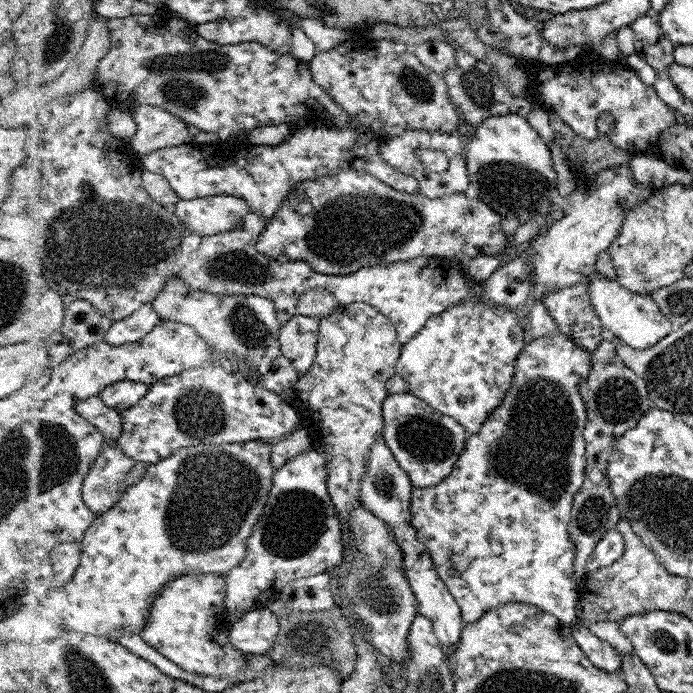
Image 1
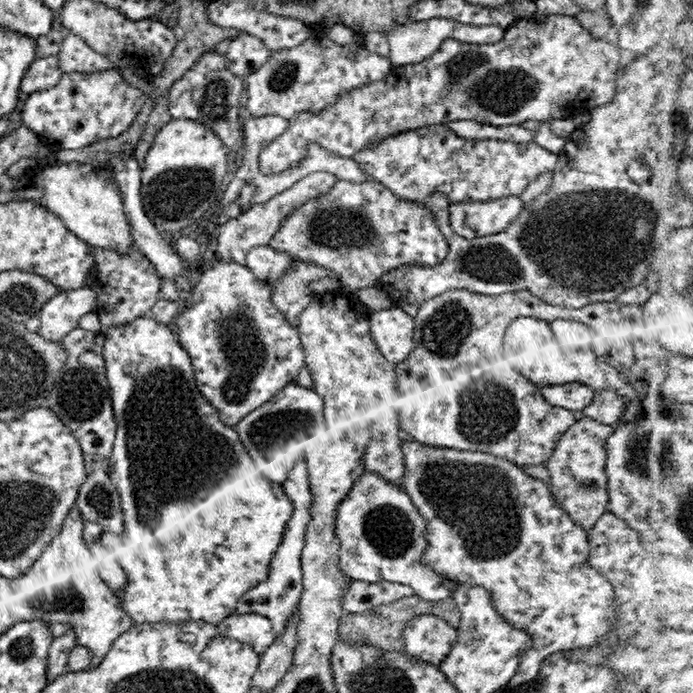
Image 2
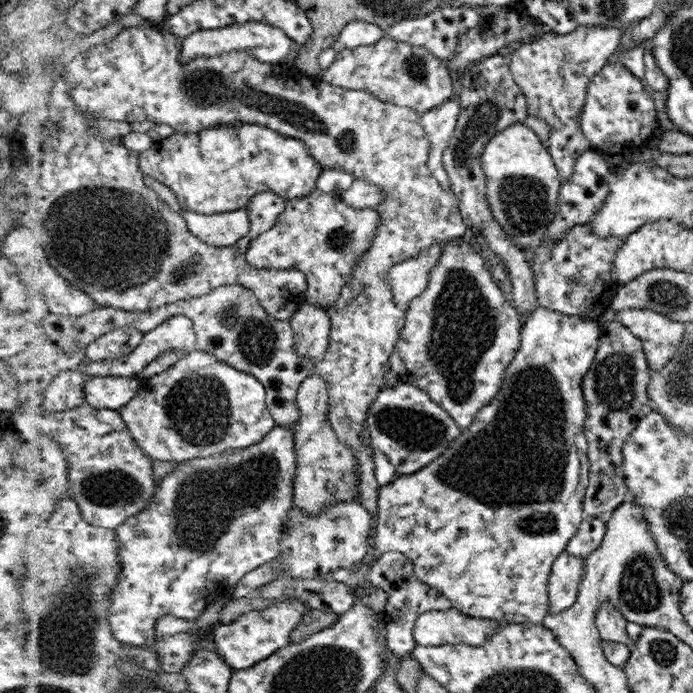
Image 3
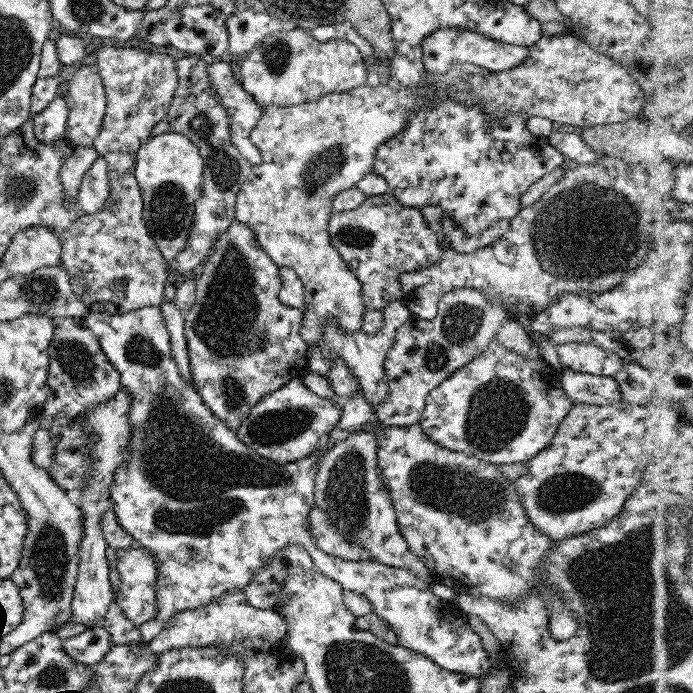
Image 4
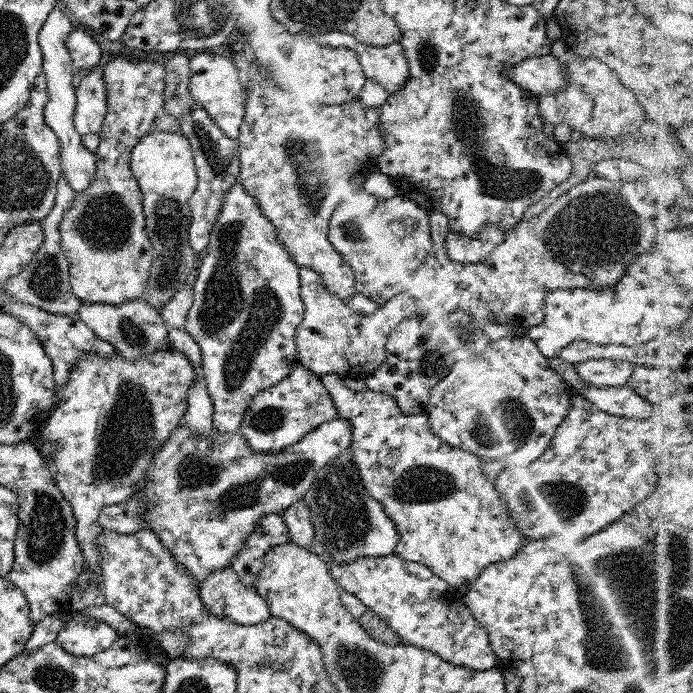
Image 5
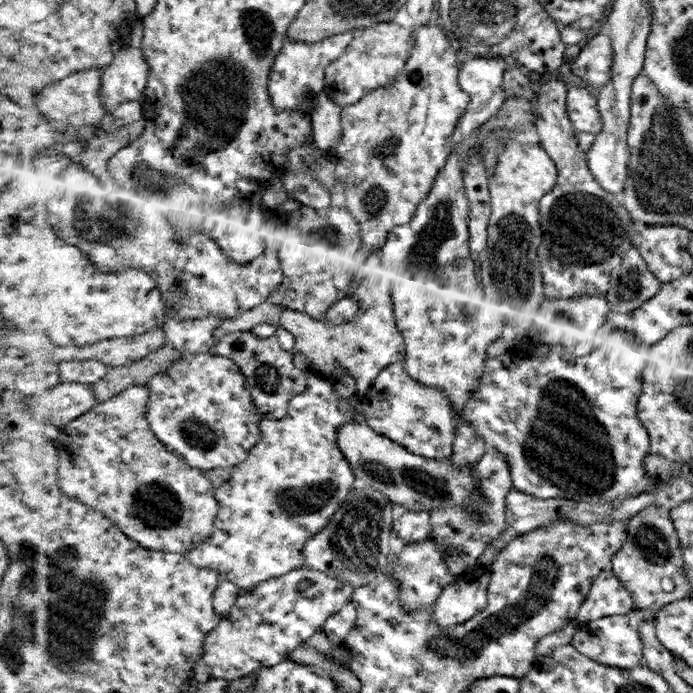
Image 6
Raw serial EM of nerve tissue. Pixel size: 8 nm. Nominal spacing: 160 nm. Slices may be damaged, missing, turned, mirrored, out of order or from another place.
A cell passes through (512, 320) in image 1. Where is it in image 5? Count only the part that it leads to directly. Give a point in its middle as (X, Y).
(249, 303)

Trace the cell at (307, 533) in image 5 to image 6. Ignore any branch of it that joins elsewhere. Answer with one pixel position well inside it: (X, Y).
(412, 527)

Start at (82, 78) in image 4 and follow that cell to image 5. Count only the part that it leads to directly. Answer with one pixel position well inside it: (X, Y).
(91, 96)

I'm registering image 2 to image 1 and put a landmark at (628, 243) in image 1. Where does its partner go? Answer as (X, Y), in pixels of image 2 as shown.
(70, 241)

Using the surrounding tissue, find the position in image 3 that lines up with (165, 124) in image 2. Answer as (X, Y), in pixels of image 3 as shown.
(533, 126)

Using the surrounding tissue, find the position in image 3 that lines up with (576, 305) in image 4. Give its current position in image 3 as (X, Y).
(116, 305)

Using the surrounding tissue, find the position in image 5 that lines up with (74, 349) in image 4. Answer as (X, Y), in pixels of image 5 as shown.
(71, 343)

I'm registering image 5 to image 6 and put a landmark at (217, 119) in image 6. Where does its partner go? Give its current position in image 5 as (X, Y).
(471, 127)

